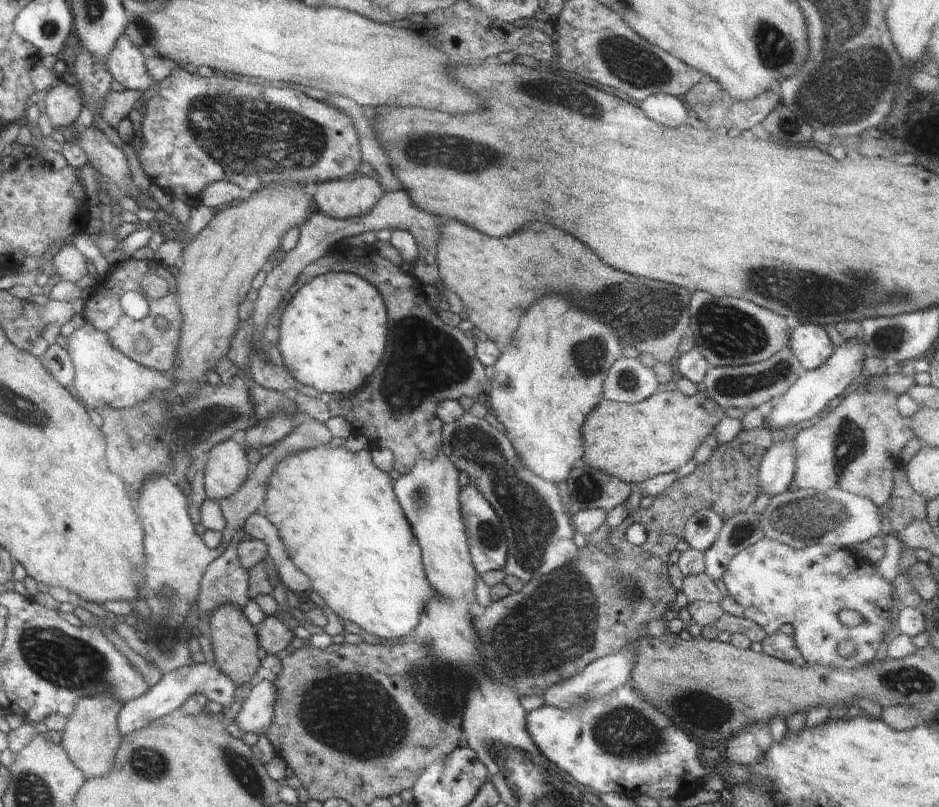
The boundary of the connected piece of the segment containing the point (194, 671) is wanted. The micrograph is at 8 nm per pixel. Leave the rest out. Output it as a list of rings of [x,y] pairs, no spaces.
[[[196,664],[164,674],[156,686],[150,688],[143,696],[128,702],[120,711],[120,730],[126,736],[134,730],[148,726],[151,721],[162,718],[179,710],[191,695],[202,694],[208,701],[230,708],[235,701],[237,685],[215,664]]]

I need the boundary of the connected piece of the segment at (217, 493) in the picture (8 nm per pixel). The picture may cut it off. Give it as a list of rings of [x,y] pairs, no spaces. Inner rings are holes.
[[[238,437],[214,444],[206,460],[204,474],[206,497],[219,504],[235,494],[252,467]]]

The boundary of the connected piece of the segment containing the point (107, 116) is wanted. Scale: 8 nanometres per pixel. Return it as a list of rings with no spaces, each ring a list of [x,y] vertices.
[[[110,90],[102,102],[102,114],[100,116],[108,122],[108,126],[116,129],[122,119],[128,117],[133,110],[134,103],[139,101],[143,95],[144,92],[141,90]]]

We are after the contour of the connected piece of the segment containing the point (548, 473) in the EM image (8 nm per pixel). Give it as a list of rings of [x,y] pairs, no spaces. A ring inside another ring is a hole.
[[[544,296],[540,298],[522,318],[520,318],[520,326],[518,326],[518,332],[516,332],[516,338],[512,342],[512,346],[508,348],[501,356],[498,361],[492,366],[492,376],[490,378],[490,389],[487,395],[487,405],[496,419],[502,426],[508,435],[507,438],[510,440],[512,449],[515,454],[520,458],[521,462],[539,478],[545,479],[547,482],[557,485],[559,482],[566,481],[572,466],[576,460],[580,460],[584,456],[584,438],[582,438],[582,424],[588,417],[588,414],[596,407],[596,404],[601,402],[602,395],[602,382],[606,379],[608,370],[614,365],[614,360],[621,358],[621,351],[626,346],[622,346],[622,342],[618,342],[618,336],[612,334],[612,330],[598,322],[598,320],[592,320],[588,314],[582,314],[578,310],[574,310],[562,296]]]

